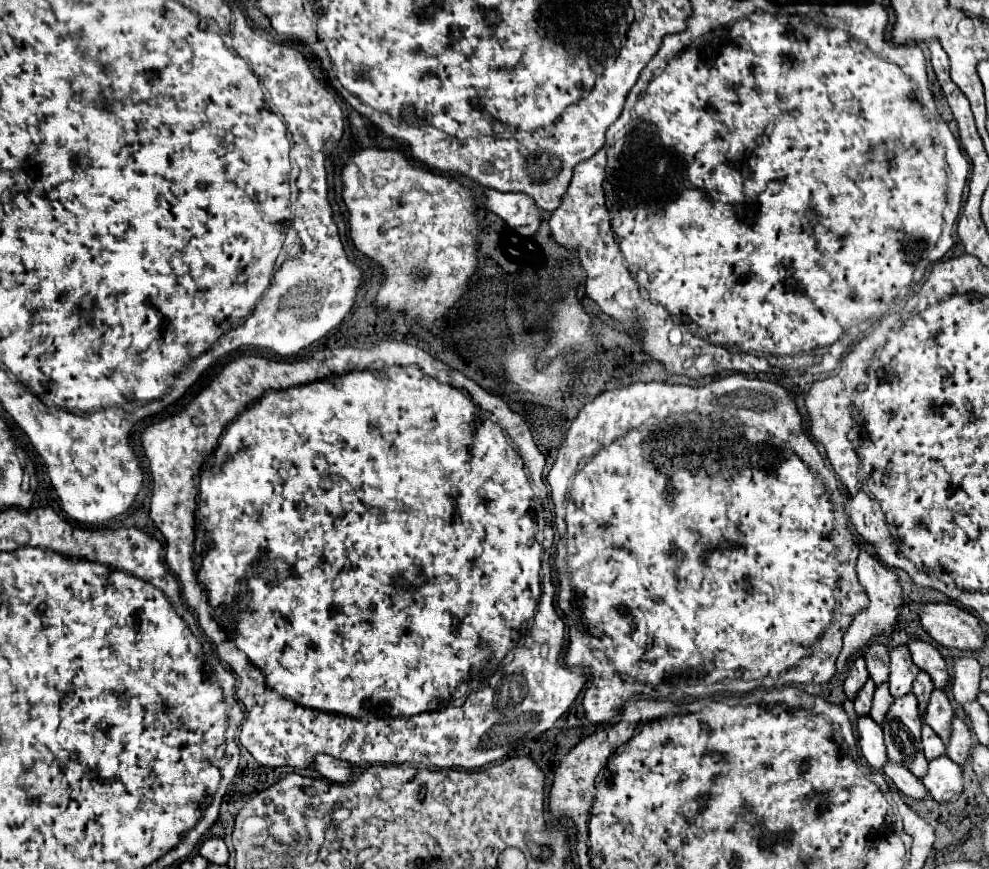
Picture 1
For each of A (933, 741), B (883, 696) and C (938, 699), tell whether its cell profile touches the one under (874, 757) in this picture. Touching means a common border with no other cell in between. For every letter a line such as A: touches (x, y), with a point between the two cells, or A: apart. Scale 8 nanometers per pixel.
A: apart
B: touches (874, 720)
C: apart

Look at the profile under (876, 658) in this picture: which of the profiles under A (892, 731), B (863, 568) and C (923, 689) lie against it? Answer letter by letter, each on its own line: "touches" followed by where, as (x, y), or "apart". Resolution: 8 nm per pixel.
A: apart
B: touches (867, 646)
C: apart

